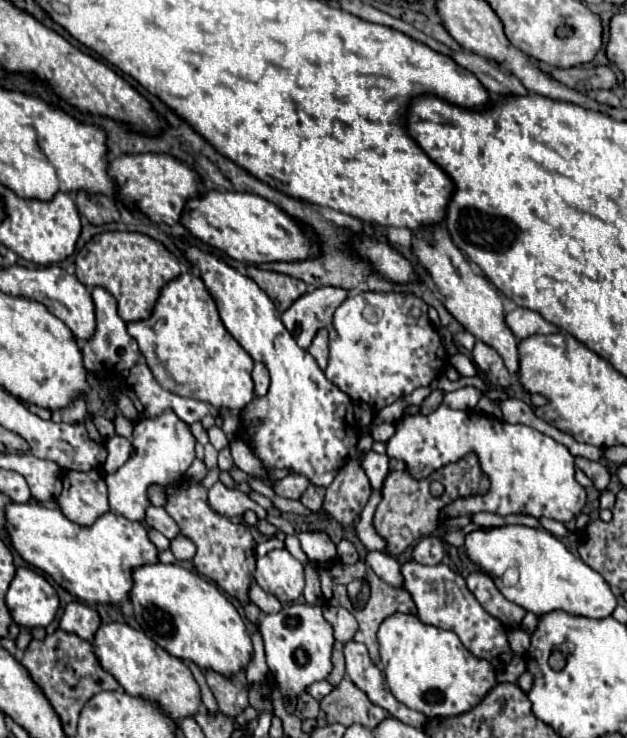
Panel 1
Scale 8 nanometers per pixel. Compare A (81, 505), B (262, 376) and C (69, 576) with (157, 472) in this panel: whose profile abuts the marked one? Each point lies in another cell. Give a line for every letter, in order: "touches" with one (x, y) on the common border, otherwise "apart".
A: touches (107, 492)
B: apart
C: touches (125, 517)

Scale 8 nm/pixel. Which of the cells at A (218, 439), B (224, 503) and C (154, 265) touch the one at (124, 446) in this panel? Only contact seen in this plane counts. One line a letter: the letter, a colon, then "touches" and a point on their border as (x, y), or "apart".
A: apart
B: apart
C: apart

